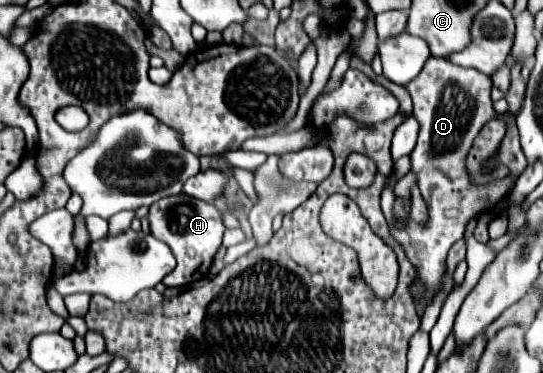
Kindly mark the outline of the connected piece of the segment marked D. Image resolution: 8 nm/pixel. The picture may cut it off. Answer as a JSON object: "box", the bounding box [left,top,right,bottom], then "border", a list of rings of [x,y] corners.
{"box":[392,57,510,305],"border":[[[430,57],[422,73],[412,79],[406,89],[414,101],[414,115],[420,123],[418,143],[412,151],[412,171],[418,175],[422,197],[426,199],[426,203],[430,203],[430,221],[426,225],[410,221],[410,217],[404,213],[402,199],[396,199],[396,215],[406,221],[406,229],[392,227],[392,235],[408,255],[410,247],[416,247],[418,277],[428,285],[428,297],[424,301],[428,305],[440,291],[440,279],[446,269],[448,249],[464,235],[466,223],[488,207],[488,201],[500,201],[508,193],[510,179],[474,187],[464,167],[474,137],[490,119],[496,117],[496,113],[490,111],[492,79],[488,75],[476,69],[448,63],[448,59]]]}

